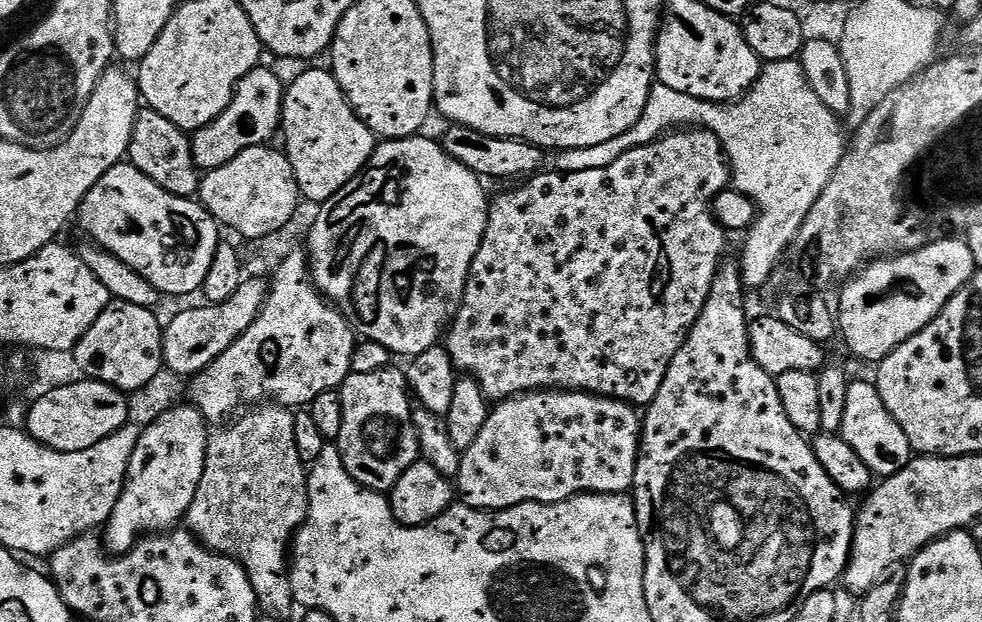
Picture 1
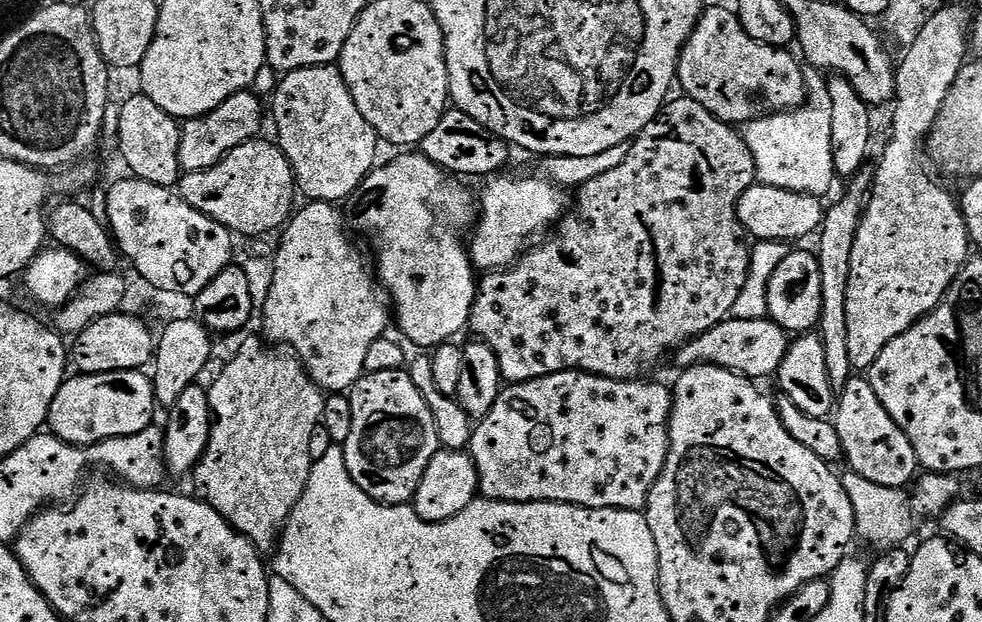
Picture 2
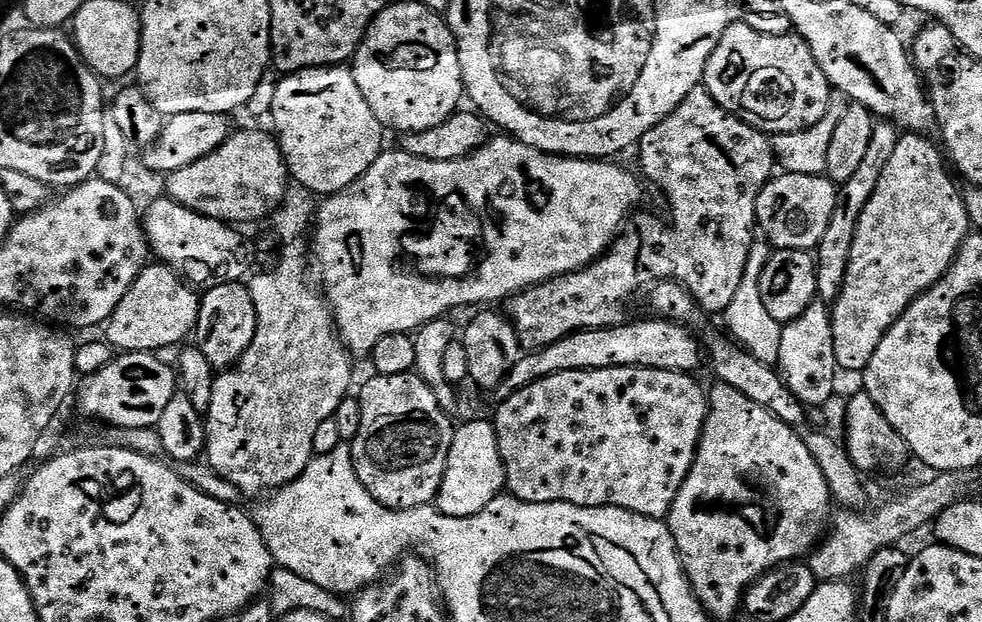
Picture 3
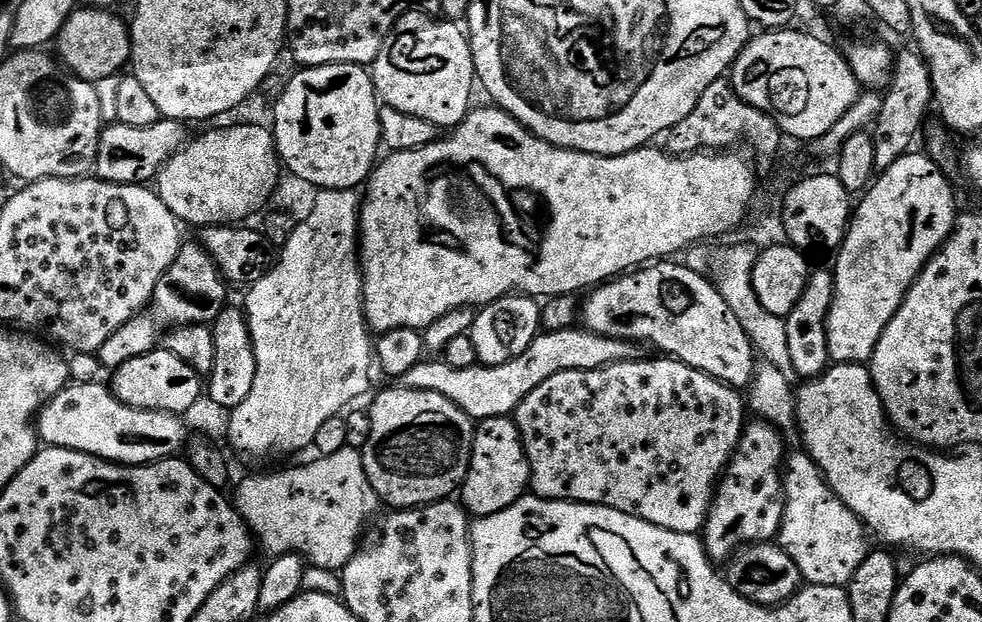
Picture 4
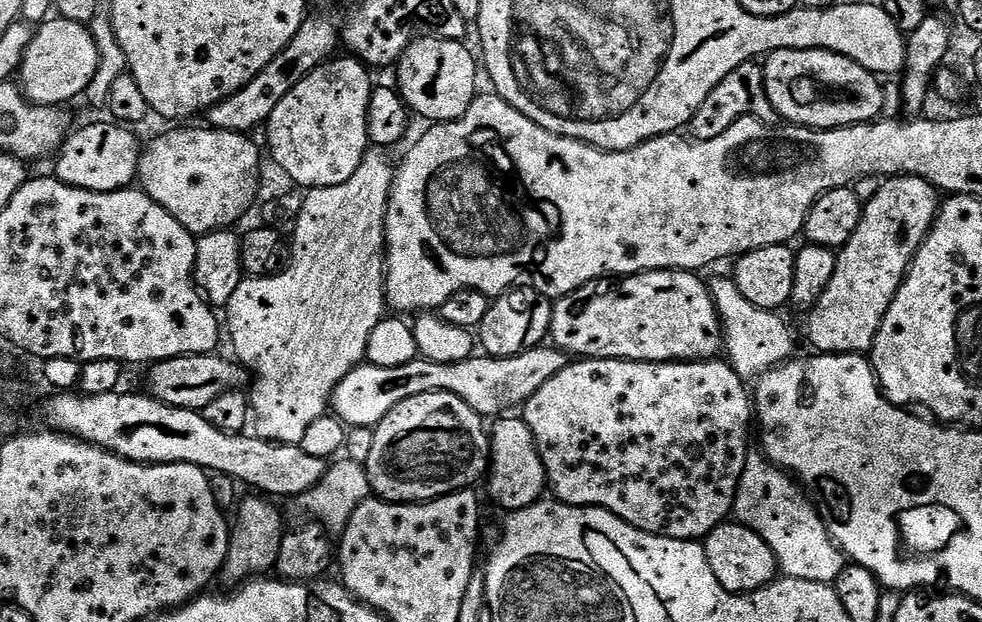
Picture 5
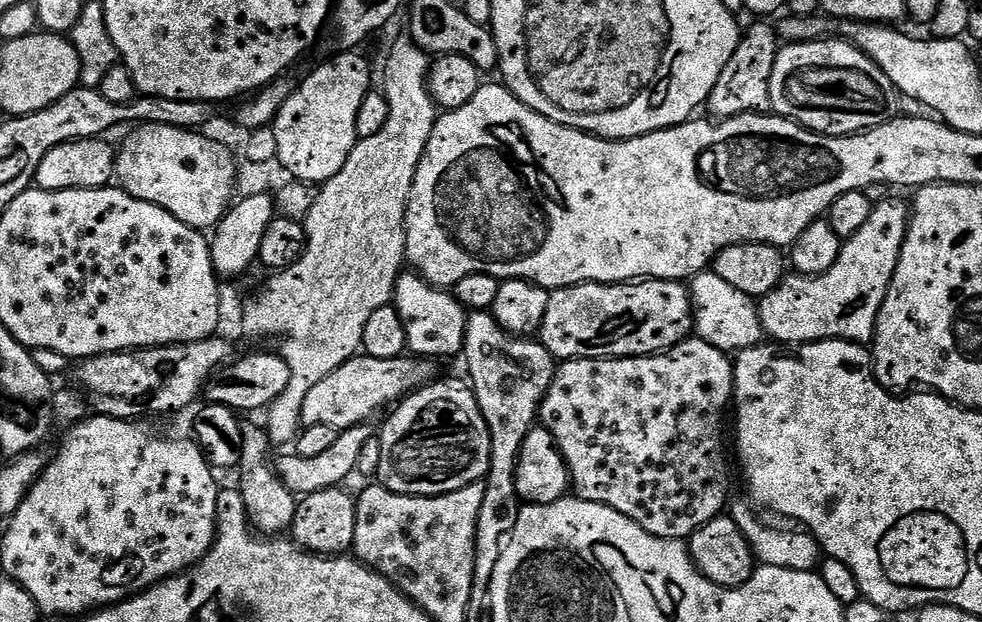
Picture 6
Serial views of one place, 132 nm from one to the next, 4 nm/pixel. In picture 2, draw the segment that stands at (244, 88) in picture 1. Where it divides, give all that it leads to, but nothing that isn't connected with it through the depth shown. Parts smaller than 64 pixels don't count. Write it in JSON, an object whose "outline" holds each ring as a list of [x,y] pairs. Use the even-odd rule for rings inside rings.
{"outline":[[[245,90],[226,98],[222,106],[205,116],[198,116],[195,120],[183,121],[180,129],[180,167],[184,172],[201,172],[210,170],[230,150],[242,146],[248,140],[257,139],[261,135],[260,127],[266,120],[266,104],[255,96],[255,91]]]}

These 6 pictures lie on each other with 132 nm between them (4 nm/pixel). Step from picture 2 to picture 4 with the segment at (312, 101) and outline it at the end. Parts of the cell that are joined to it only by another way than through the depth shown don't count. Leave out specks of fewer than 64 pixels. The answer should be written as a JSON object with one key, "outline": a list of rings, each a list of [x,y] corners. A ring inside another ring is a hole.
{"outline":[[[331,64],[305,68],[297,73],[297,76],[285,86],[284,93],[276,104],[274,135],[281,165],[298,178],[312,182],[319,190],[359,189],[372,175],[372,169],[376,167],[382,152],[380,142],[382,104],[376,95],[371,71],[362,64]]]}

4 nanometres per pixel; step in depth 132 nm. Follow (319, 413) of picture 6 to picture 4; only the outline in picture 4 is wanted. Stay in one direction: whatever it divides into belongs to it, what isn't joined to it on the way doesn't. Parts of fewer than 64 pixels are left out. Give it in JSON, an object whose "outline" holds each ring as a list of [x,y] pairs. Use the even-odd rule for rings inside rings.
{"outline":[[[573,326],[557,332],[541,331],[525,352],[502,366],[477,366],[458,370],[436,358],[425,359],[403,376],[402,384],[410,390],[442,394],[442,398],[454,402],[454,406],[461,408],[473,422],[479,422],[499,416],[511,417],[516,407],[535,388],[542,386],[546,378],[554,378],[554,374],[570,370],[598,370],[611,364],[625,364],[628,360],[641,359],[640,348],[639,343],[630,340],[606,338],[583,327]]]}

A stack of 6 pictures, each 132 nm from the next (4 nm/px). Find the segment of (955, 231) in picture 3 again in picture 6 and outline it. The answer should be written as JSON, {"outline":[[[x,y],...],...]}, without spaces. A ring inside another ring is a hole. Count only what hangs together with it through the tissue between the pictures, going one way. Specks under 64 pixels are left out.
{"outline":[[[889,198],[874,205],[866,226],[858,230],[850,239],[843,241],[838,262],[821,276],[785,275],[773,292],[759,301],[762,326],[767,337],[780,346],[799,346],[813,344],[815,340],[851,340],[868,342],[876,335],[876,319],[882,310],[882,302],[888,293],[894,270],[898,266],[900,251],[908,233],[910,204],[906,199]]]}

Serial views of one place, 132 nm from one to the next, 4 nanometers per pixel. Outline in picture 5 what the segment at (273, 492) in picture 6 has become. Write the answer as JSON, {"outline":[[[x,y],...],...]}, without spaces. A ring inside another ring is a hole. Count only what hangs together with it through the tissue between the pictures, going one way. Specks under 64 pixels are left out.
{"outline":[[[248,494],[248,496],[239,501],[235,505],[236,521],[233,519],[230,524],[228,533],[228,553],[224,559],[224,564],[220,568],[219,579],[225,580],[226,583],[232,584],[228,586],[239,586],[253,578],[263,577],[265,574],[271,573],[278,562],[278,554],[282,550],[282,538],[286,531],[284,525],[284,516],[275,508],[271,499],[265,498],[260,494]]]}

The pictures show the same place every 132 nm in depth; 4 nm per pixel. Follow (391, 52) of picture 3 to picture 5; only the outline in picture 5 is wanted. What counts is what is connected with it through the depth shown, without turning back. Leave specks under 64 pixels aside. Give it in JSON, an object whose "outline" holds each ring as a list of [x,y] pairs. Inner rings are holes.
{"outline":[[[419,36],[401,54],[394,68],[397,80],[395,83],[405,105],[415,115],[417,112],[418,115],[425,116],[428,122],[447,122],[466,114],[478,95],[478,60],[477,57],[476,60],[472,57],[472,52],[466,45],[467,43],[458,40]]]}

